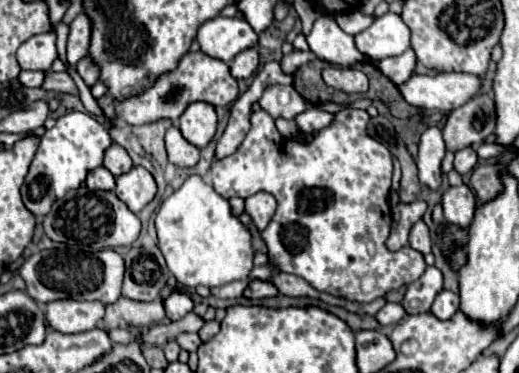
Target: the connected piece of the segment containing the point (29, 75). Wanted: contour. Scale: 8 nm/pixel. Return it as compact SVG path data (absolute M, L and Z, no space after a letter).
M22 71L18 75L18 79L26 87L42 87L42 83L46 79L46 71Z

